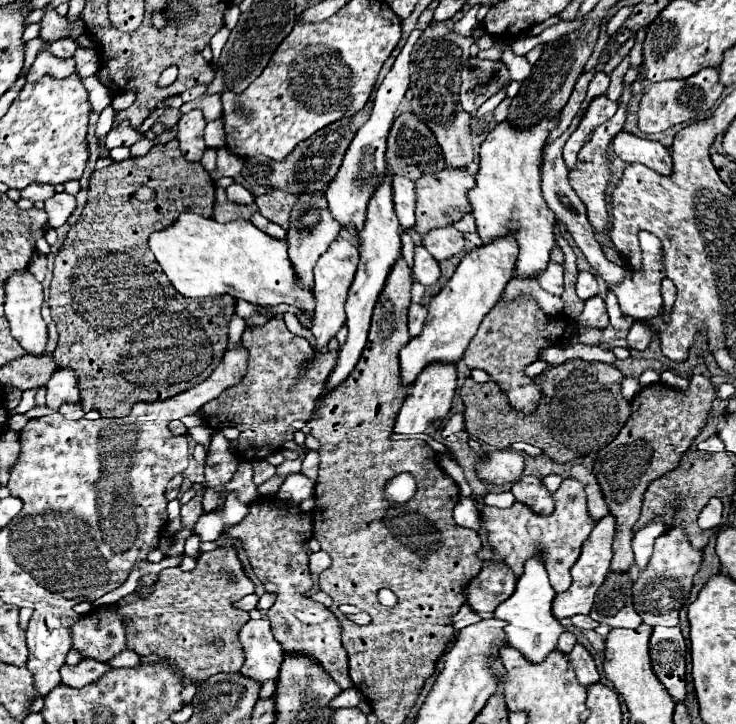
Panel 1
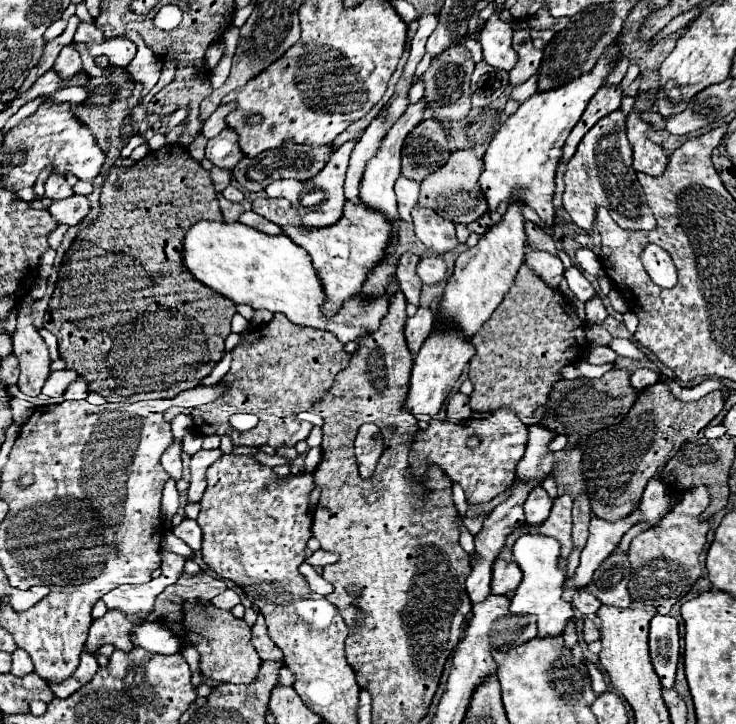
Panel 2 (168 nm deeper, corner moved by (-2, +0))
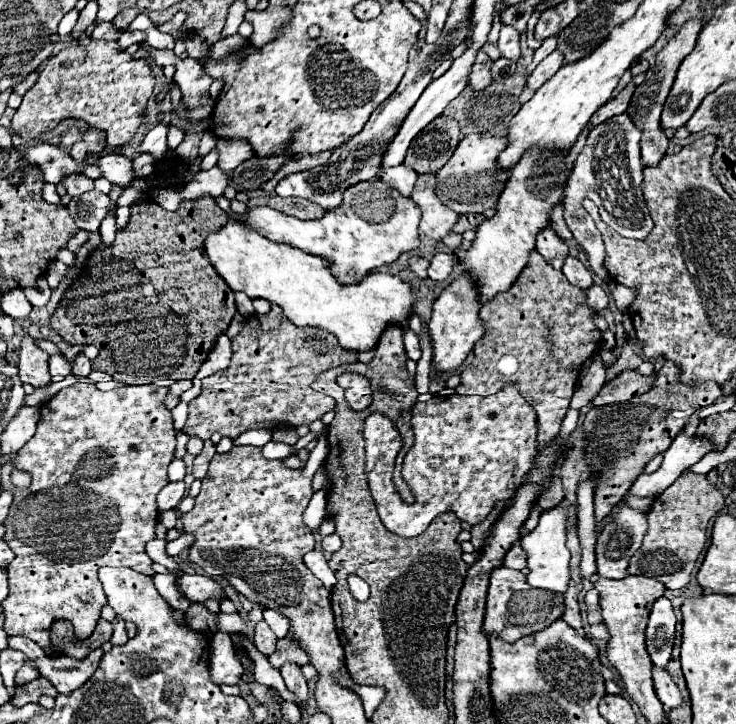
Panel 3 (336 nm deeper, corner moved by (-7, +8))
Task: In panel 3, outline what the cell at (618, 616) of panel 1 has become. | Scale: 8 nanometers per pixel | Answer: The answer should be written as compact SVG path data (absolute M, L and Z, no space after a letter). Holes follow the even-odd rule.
M621 508L615 522L607 524L597 538L597 574L601 578L623 580L631 556L639 550L647 530L645 514L633 508Z

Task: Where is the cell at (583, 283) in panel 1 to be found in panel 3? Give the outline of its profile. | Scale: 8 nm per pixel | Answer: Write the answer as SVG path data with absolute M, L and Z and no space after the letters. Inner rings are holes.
M567 258L565 260L565 264L563 264L563 274L567 276L567 280L573 284L573 286L577 286L577 288L581 288L581 290L587 290L587 288L591 288L593 286L593 274L577 260L577 258Z

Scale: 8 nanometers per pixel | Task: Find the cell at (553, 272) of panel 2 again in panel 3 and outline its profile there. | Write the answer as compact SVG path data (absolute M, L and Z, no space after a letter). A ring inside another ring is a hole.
M549 226L543 228L543 230L537 234L537 246L535 246L535 250L537 250L555 270L561 270L565 258L569 256L567 244L565 244Z

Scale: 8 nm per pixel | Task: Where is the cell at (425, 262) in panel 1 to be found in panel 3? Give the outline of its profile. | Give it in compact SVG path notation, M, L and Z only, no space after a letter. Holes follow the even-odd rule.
M447 252L433 254L431 264L429 264L429 278L435 280L435 282L445 280L449 276L449 272L451 272L451 266L453 266L453 262L451 262L451 256Z

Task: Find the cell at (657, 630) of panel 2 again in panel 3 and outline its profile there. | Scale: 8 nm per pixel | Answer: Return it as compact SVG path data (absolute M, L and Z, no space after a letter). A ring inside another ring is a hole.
M663 596L655 600L647 626L647 652L657 668L665 668L671 660L675 640L675 612L671 602Z

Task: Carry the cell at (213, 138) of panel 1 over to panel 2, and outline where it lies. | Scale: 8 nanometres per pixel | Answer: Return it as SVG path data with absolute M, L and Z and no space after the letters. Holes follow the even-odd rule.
M226 128L216 138L208 140L206 158L218 168L232 170L238 164L238 160L244 158L244 152L238 146L238 134L234 130Z

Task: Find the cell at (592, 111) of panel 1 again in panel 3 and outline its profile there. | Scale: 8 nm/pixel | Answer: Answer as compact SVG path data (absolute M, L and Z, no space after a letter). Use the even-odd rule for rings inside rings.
M627 112L601 122L589 132L587 144L583 152L579 154L575 168L565 186L565 198L563 198L565 220L573 232L573 238L587 252L587 260L593 272L603 282L609 282L609 276L603 268L603 258L605 258L603 240L601 240L599 230L595 228L593 218L585 212L581 202L585 198L595 200L603 222L607 222L611 228L615 228L615 232L619 232L625 238L645 238L653 230L653 218L649 214L647 202L641 192L643 162L641 162L641 152L639 152L639 140L641 140L641 132L635 128Z

